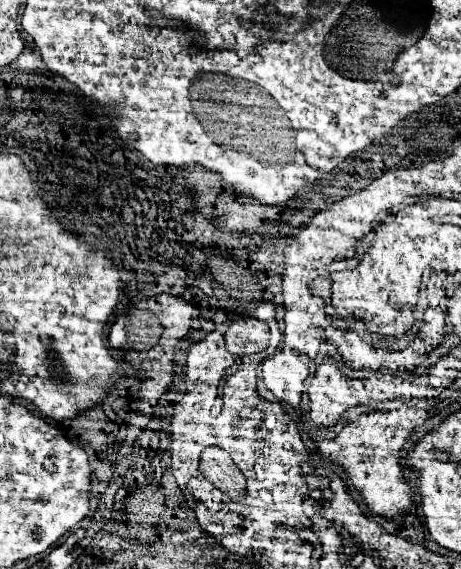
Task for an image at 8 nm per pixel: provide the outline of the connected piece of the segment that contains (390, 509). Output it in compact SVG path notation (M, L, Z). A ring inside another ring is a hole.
M387 410L387 412L369 412L361 414L357 420L343 426L335 438L321 438L319 452L329 456L333 462L343 464L349 472L349 480L361 492L363 500L369 504L373 514L381 514L385 518L403 516L411 508L411 486L403 478L403 470L399 464L399 452L410 432L420 425L429 410Z

